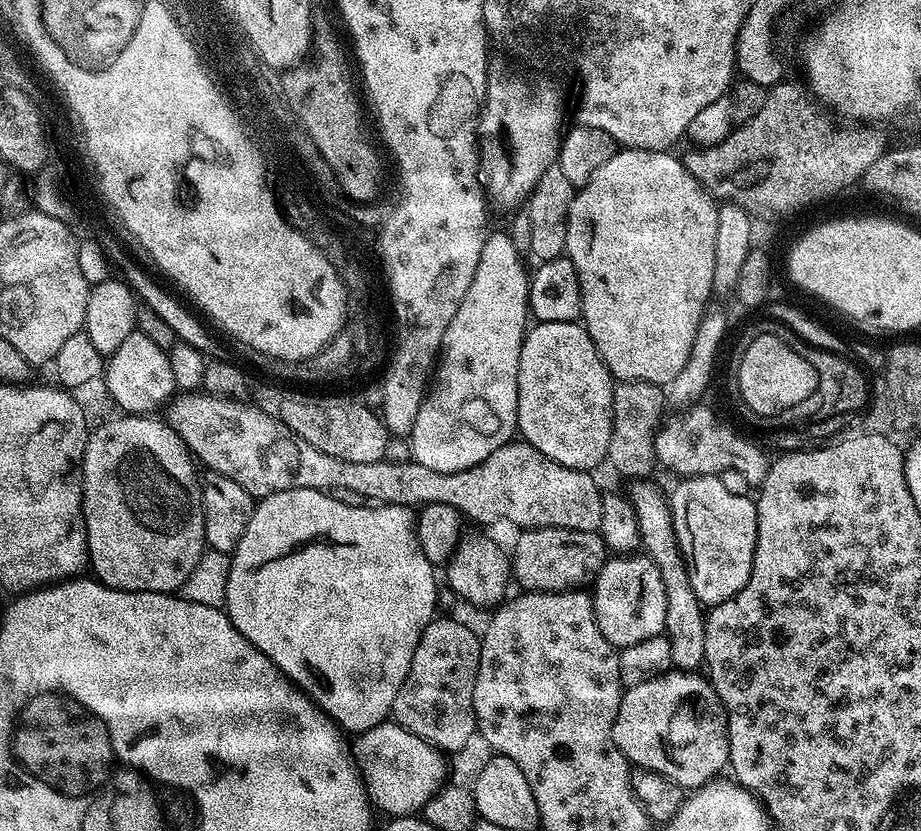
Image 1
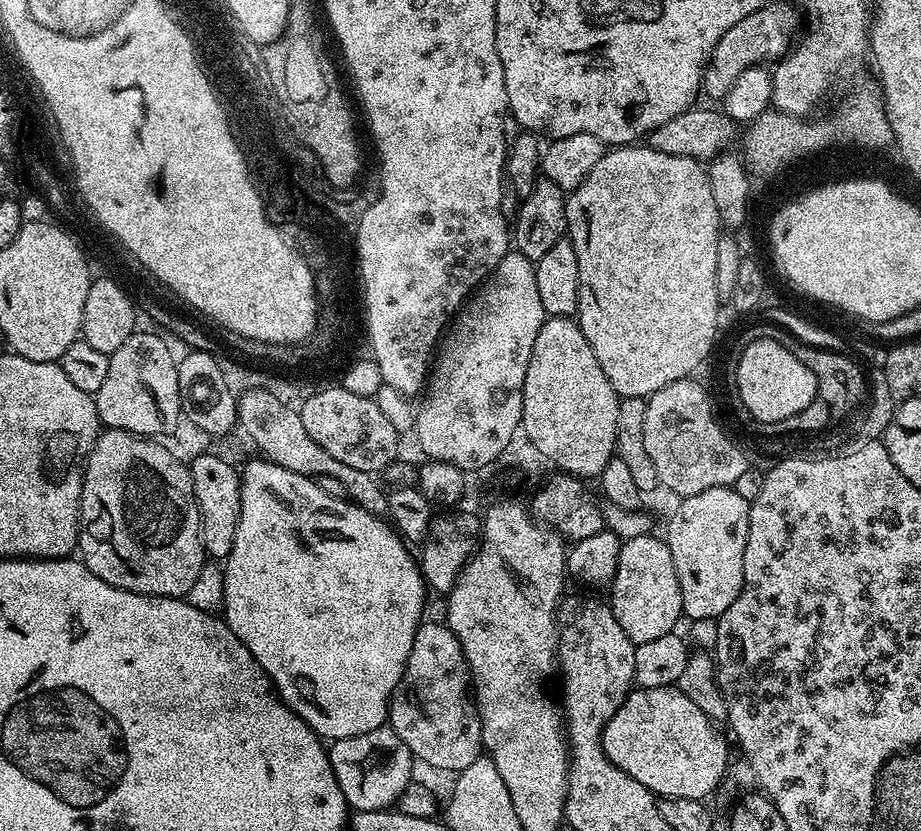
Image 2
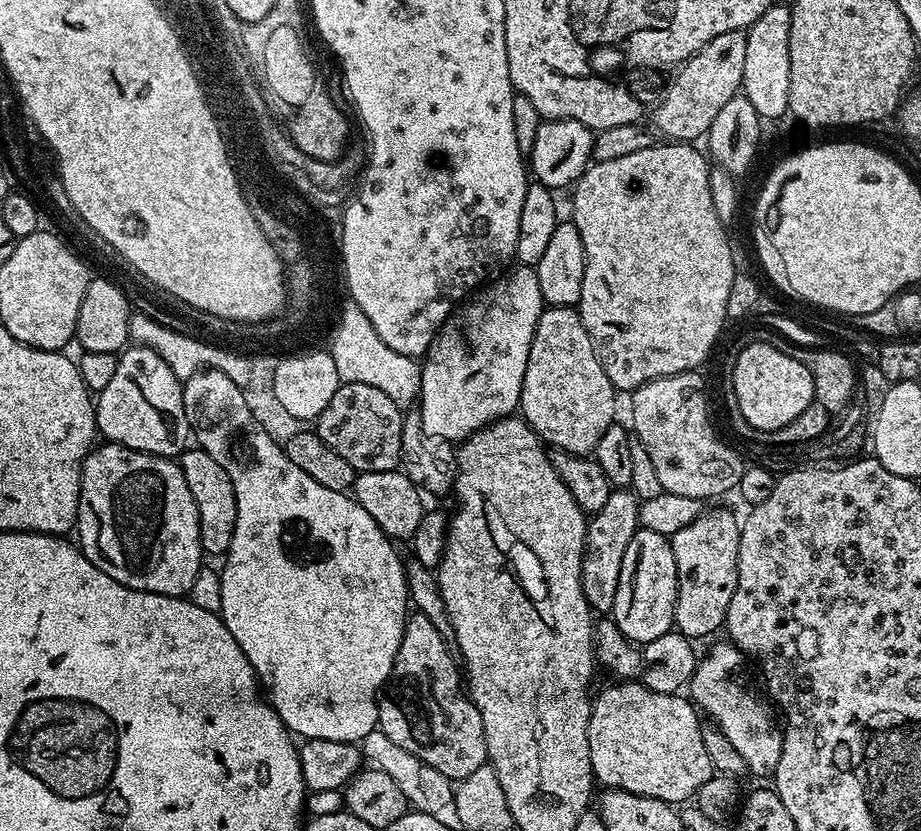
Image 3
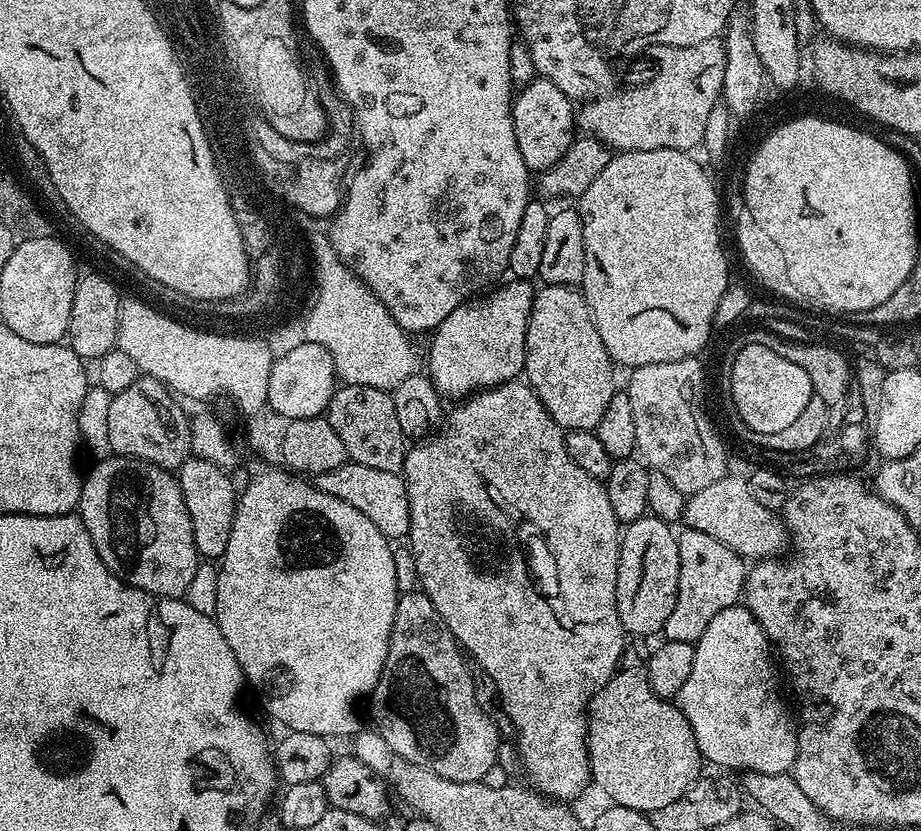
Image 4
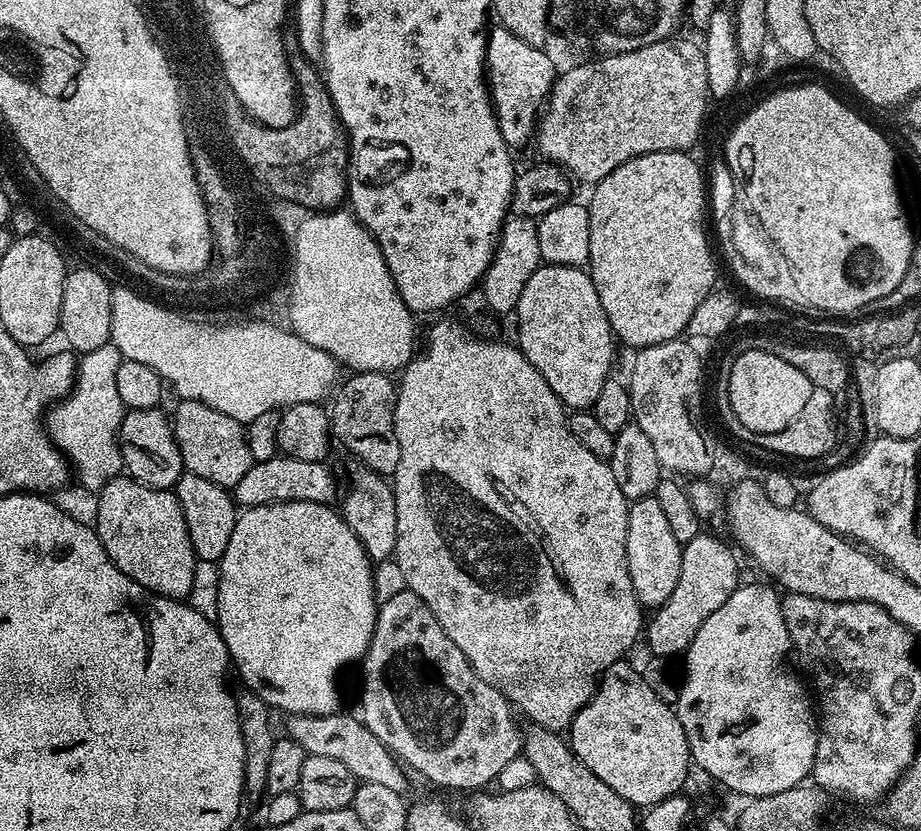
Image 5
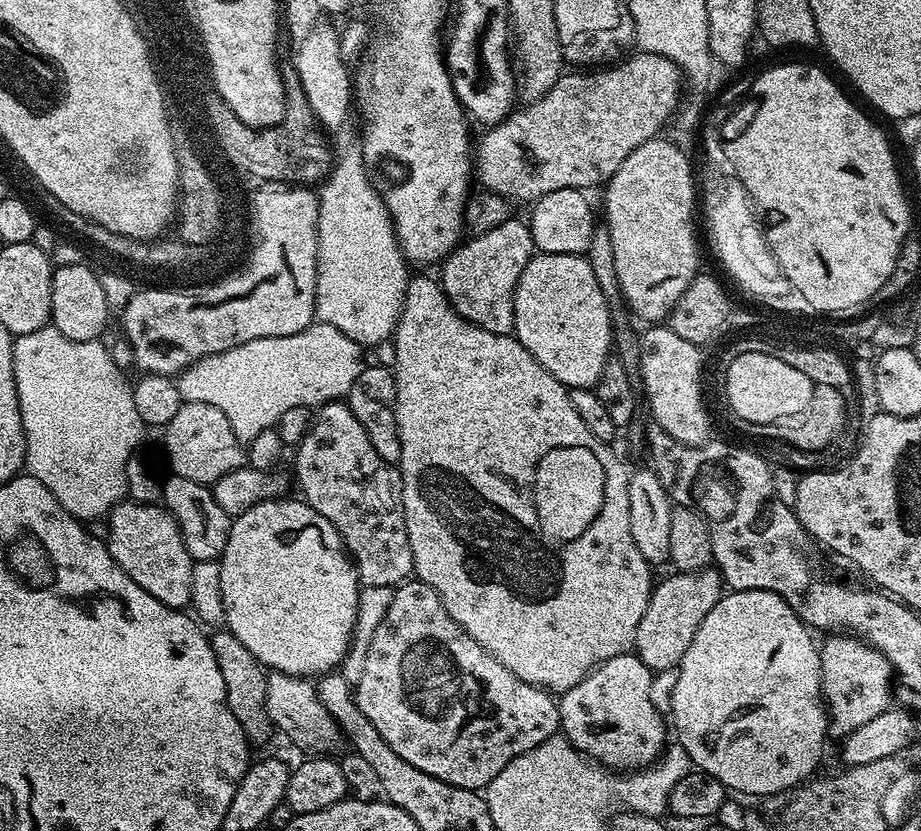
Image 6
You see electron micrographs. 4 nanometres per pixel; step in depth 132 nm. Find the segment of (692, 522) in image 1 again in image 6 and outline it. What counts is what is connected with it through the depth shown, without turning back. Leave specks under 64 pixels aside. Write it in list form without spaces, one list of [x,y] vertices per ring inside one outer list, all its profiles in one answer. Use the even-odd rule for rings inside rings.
[[[712,566],[698,572],[677,571],[672,575],[676,576],[668,576],[653,587],[646,614],[642,614],[642,622],[638,622],[634,654],[654,674],[679,665],[690,642],[694,642],[698,626],[702,626],[702,618],[714,610],[726,588],[720,573]]]

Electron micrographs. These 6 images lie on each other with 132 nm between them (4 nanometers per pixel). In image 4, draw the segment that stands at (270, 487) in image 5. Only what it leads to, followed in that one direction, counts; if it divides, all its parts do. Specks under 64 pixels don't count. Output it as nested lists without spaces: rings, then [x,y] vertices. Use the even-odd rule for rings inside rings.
[[[349,462],[338,466],[338,470],[326,470],[326,474],[315,477],[314,483],[318,490],[334,494],[334,498],[342,498],[342,502],[354,506],[354,510],[366,514],[366,518],[370,518],[370,522],[374,522],[374,526],[378,526],[389,541],[396,542],[407,537],[410,530],[410,502],[401,473],[374,470],[371,466]]]

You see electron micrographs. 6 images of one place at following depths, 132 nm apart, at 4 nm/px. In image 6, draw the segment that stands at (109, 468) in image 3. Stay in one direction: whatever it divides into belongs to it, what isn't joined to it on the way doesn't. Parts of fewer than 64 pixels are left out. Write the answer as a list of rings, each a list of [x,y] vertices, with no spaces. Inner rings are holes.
[[[125,498],[108,513],[107,524],[106,543],[114,562],[118,562],[118,566],[122,566],[122,570],[126,570],[146,594],[154,594],[158,602],[171,608],[187,609],[190,605],[190,570],[194,561],[167,508],[159,503],[139,504]]]

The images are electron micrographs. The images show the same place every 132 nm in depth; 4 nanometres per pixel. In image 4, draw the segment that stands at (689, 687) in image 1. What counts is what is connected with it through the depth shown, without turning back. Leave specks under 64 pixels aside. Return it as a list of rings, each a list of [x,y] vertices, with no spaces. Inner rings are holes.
[[[621,667],[612,675],[610,682],[606,682],[606,686],[602,686],[602,690],[598,690],[592,695],[592,702],[588,705],[588,761],[592,767],[592,780],[594,784],[597,784],[609,796],[607,799],[611,803],[621,804],[630,810],[638,810],[645,814],[653,814],[661,810],[662,806],[667,806],[670,802],[686,796],[692,784],[702,776],[702,770],[700,770],[702,757],[698,750],[698,742],[694,738],[694,730],[690,730],[690,722],[686,722],[686,718],[680,713],[679,707],[672,700],[663,700],[661,696],[654,694],[654,690],[648,681],[647,671],[643,667]]]

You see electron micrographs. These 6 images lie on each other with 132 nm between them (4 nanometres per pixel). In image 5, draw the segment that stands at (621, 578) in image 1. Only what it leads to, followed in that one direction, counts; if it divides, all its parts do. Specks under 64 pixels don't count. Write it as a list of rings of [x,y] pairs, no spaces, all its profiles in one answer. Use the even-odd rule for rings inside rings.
[[[655,495],[629,503],[626,566],[630,570],[630,582],[634,582],[634,594],[645,609],[659,608],[670,594],[674,594],[674,586],[678,586],[678,574],[682,574],[682,545],[670,531],[668,519]]]

